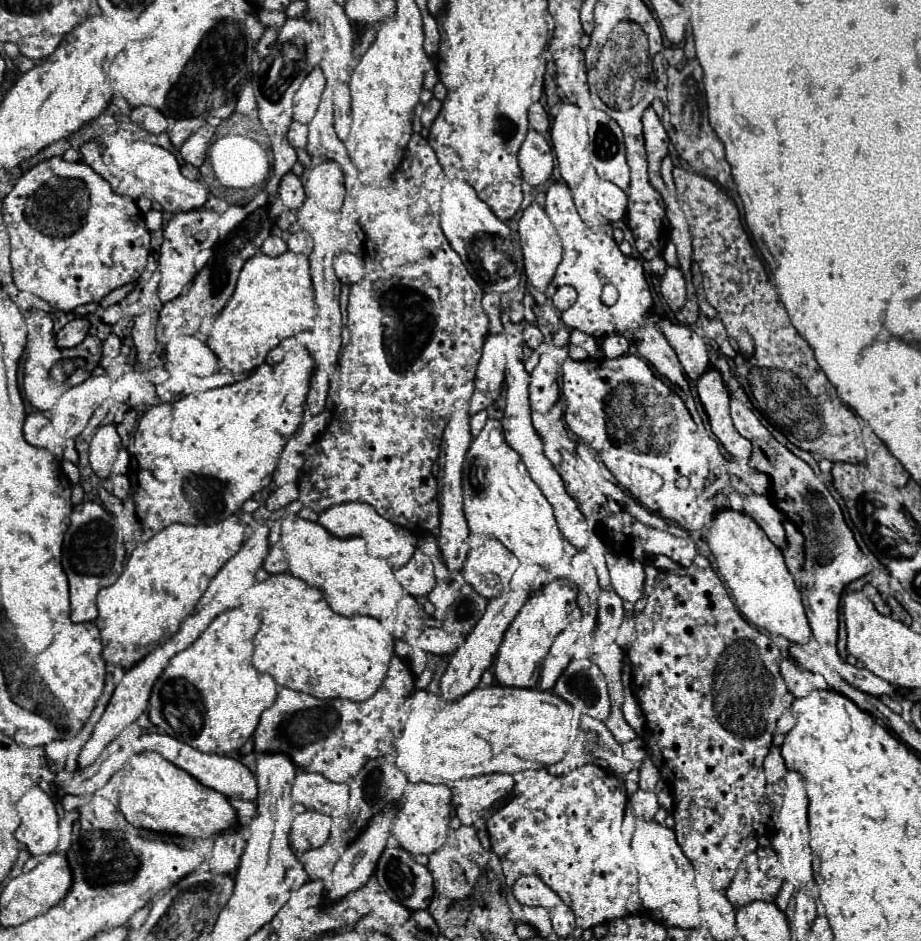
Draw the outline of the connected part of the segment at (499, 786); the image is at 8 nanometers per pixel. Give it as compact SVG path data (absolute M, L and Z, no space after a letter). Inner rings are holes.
M483 774L483 776L473 776L475 778L463 778L463 780L441 780L448 784L454 791L458 788L464 790L463 800L456 800L459 804L465 804L473 812L490 809L492 804L503 798L513 790L515 780L511 774Z

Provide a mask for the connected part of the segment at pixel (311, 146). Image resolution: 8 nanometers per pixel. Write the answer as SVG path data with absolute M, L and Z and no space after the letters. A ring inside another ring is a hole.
M329 90L323 94L321 104L317 108L317 114L309 122L307 152L311 156L325 156L325 158L331 158L331 160L339 162L345 176L349 176L349 172L357 174L355 164L351 162L343 140L339 140L335 130L333 130L333 102L331 102L331 92ZM347 168L353 168L353 170L347 170Z

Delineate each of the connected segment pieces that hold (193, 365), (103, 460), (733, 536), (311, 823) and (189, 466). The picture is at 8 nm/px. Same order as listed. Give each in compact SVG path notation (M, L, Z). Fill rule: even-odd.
M183 336L167 348L167 360L181 364L187 372L195 376L209 376L219 370L219 360L211 354L211 348L205 340L195 336Z
M113 424L99 426L89 442L89 462L99 478L109 478L119 448L121 448L121 438L115 426Z
M723 510L713 518L713 526L707 534L709 548L715 556L719 574L723 576L731 596L739 612L753 622L755 626L767 630L769 634L777 634L795 644L805 644L811 638L811 626L805 616L805 606L801 592L789 574L781 550L771 544L765 532L757 526L757 522L743 514Z
M305 810L303 814L297 814L291 828L291 846L297 854L319 848L329 840L331 834L331 818L325 814L319 814L317 810Z
M295 344L295 348L285 354L285 360L279 364L263 364L245 380L239 380L231 386L195 392L175 402L151 406L139 420L133 440L133 468L137 474L137 490L133 500L139 518L139 528L135 528L137 540L147 540L147 532L153 534L173 522L223 522L231 514L239 512L243 502L249 500L255 492L269 486L279 452L303 422L303 404L309 390L311 370L313 356L305 346ZM161 456L167 456L175 466L175 476L169 482L159 482L153 476L153 462Z

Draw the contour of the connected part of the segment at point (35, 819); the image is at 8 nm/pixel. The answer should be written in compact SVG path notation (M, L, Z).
M33 786L19 798L17 812L21 826L15 832L15 840L35 856L55 852L59 844L59 816L55 812L55 800L39 786Z

